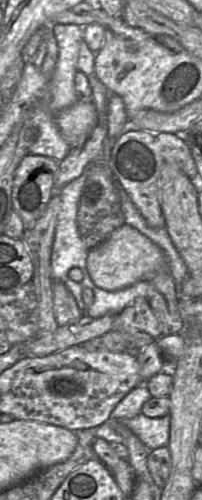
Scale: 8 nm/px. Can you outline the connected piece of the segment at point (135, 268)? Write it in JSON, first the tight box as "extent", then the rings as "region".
{"extent":[86,224,168,291],"region":[[[124,224],[89,250],[86,267],[97,287],[106,291],[117,291],[139,281],[149,281],[155,274],[167,271],[168,262],[163,250],[155,242],[136,228]]]}

